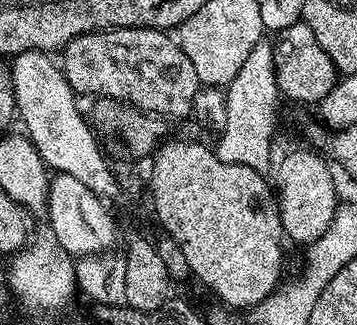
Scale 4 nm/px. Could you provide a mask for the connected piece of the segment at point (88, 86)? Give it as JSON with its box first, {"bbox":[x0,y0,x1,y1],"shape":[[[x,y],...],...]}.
{"bbox":[59,28,202,117],"shape":[[[108,28],[102,32],[91,32],[71,38],[59,52],[59,67],[74,93],[96,98],[116,100],[130,108],[137,108],[154,116],[188,117],[193,108],[193,99],[202,83],[187,55],[179,46],[170,42],[168,35],[159,28]]]}

